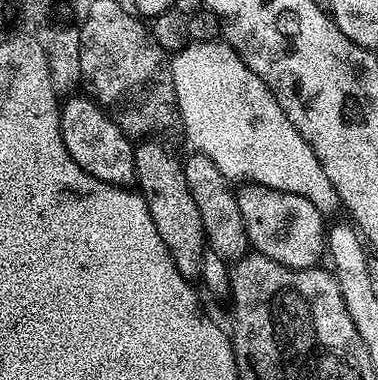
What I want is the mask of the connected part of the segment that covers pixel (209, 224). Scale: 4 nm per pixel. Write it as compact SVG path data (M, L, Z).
M192 151L189 154L189 157L185 156L182 161L186 175L186 187L190 187L190 195L198 206L198 215L202 215L207 248L231 263L236 258L244 256L250 249L242 211L238 211L236 193L228 178L222 175L222 171L218 171L218 163L214 163L210 155L199 151Z

